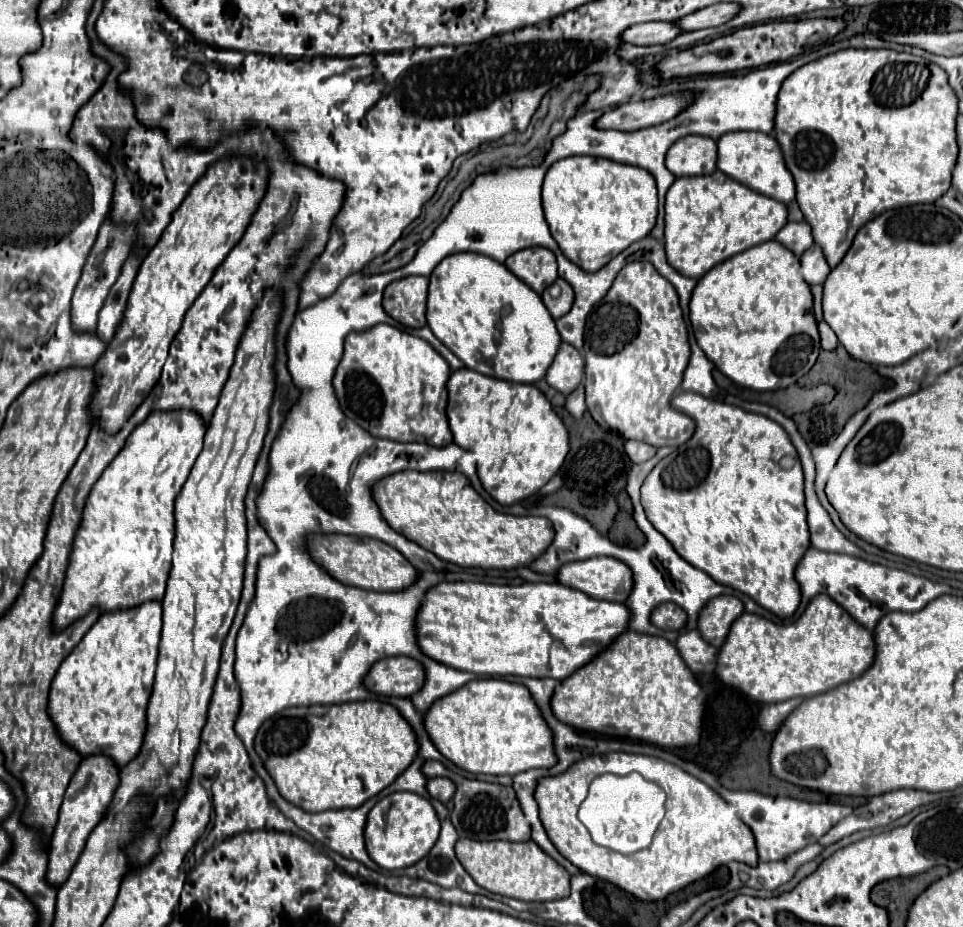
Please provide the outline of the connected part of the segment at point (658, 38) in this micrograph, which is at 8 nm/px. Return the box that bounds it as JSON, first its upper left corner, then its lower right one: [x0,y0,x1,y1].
[621,23,681,45]

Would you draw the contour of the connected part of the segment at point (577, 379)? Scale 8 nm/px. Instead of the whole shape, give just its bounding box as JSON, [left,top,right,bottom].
[545,343,585,395]

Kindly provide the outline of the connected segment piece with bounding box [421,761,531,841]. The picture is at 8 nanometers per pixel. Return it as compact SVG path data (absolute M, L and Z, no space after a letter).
M425 761L421 767L425 777L447 777L455 783L455 795L453 795L453 811L449 813L449 819L453 827L457 829L459 837L477 839L477 841L491 841L491 839L503 839L503 841L529 841L531 839L531 827L521 815L521 807L517 803L513 787L503 787L495 783L485 783L477 779L465 779L449 769L445 769L439 761Z

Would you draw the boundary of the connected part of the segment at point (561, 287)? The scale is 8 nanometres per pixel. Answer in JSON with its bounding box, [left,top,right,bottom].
[543,279,573,319]

